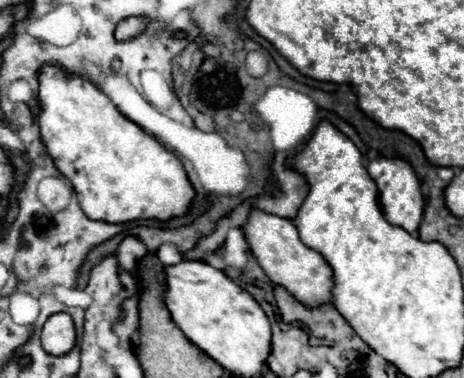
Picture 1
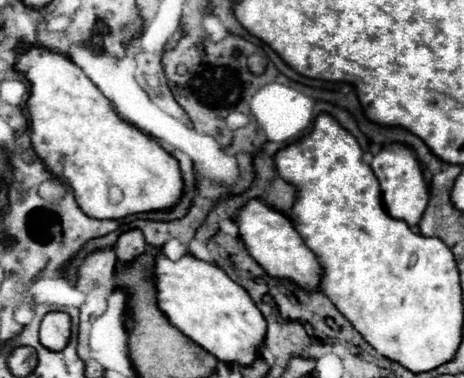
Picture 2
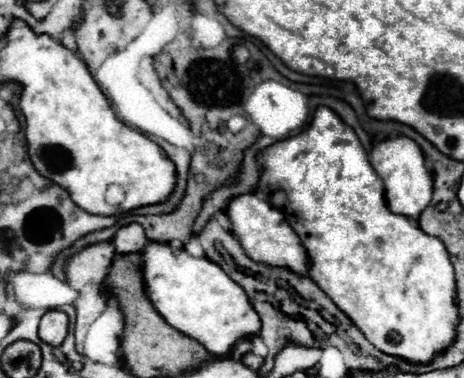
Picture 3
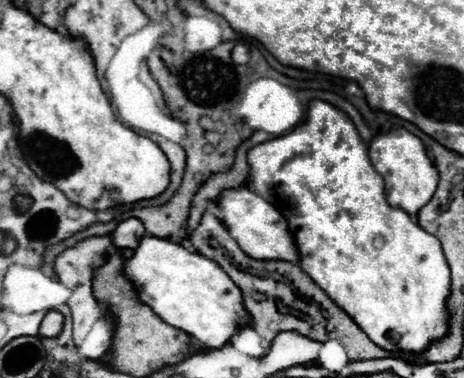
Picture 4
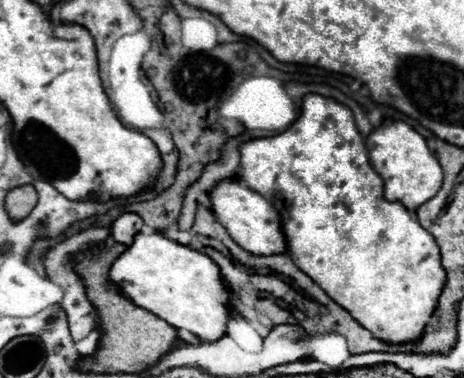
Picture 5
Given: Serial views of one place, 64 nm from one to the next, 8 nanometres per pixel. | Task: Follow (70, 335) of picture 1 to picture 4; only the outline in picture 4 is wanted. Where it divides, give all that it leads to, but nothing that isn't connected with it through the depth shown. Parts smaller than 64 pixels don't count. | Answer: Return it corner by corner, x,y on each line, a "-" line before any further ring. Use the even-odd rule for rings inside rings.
56,310
48,312
48,314
44,316
44,320
42,320
40,336
46,336
46,338
56,336
56,332
60,332
60,328
62,328
62,322
64,322
64,318
62,318
60,312
56,312

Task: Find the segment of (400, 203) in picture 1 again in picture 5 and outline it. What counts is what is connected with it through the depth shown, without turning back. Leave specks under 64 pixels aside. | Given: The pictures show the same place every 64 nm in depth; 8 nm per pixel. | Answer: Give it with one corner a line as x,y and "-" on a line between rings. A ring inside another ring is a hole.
396,120
388,126
382,124
368,134
366,146
368,146
368,156
374,170
384,180
384,196
388,200
398,200
408,210
414,212
420,204
428,202
440,190
442,178
444,178
442,166
438,158
430,152
424,136
418,134
410,124
402,120

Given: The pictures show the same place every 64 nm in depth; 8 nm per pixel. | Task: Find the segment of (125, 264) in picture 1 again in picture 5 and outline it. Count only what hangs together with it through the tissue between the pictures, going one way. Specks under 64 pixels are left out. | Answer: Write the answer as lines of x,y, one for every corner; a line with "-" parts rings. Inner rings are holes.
126,212
126,214
122,214
120,218
114,220
110,230
112,230
112,236
114,236
116,242
128,246
128,244
132,244
132,236
136,232
140,232
142,226
144,226
144,222
142,222
142,218
138,214

